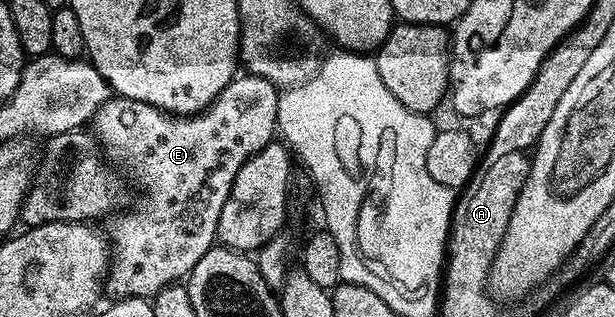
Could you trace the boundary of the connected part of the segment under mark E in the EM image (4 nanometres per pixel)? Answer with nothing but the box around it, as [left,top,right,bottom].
[92,74,279,300]

